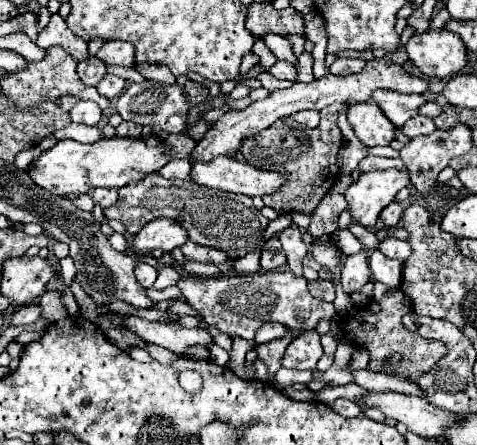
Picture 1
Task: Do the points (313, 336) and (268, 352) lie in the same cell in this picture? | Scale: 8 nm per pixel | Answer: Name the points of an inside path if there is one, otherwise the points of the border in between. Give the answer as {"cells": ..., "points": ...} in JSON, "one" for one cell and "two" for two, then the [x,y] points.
{"cells":"two","points":[[282,366],[282,360],[285,349],[289,346],[289,343],[294,339],[294,337]]}

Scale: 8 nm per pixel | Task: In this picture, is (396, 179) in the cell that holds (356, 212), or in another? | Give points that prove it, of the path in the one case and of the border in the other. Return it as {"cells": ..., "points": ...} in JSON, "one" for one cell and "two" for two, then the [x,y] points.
{"cells":"one","points":[[377,192]]}

